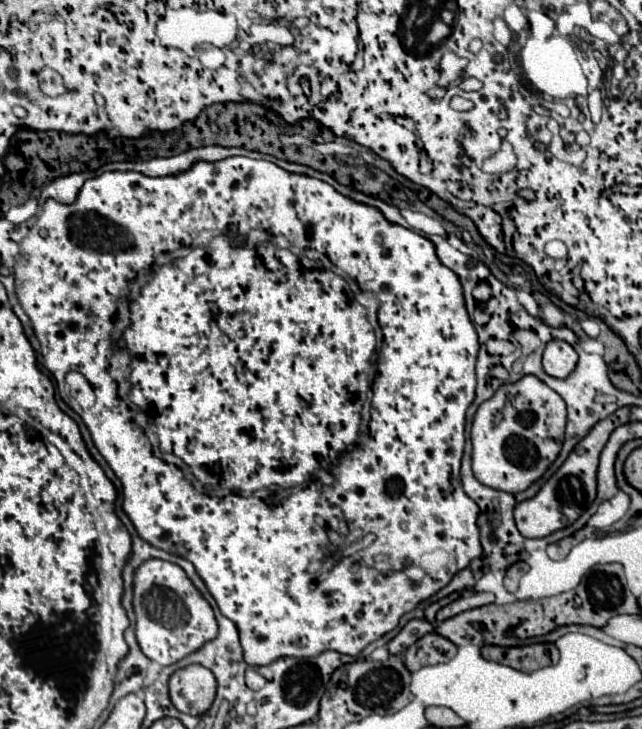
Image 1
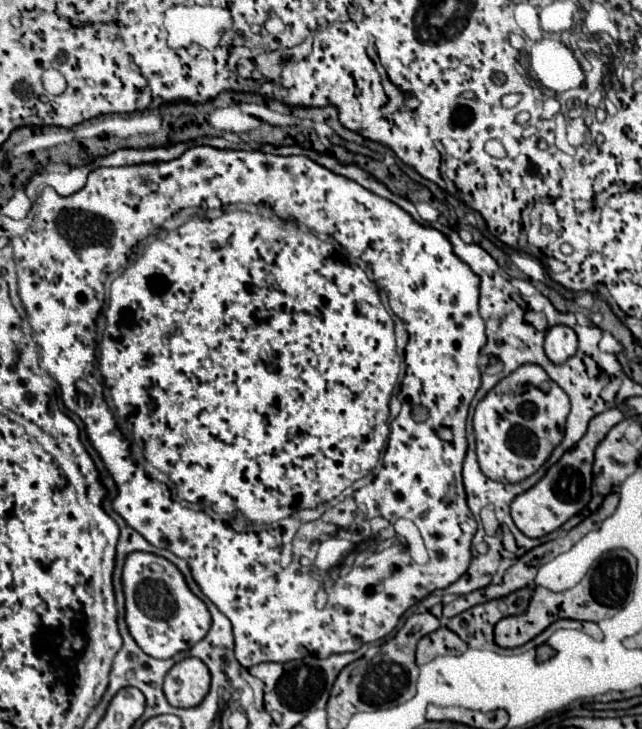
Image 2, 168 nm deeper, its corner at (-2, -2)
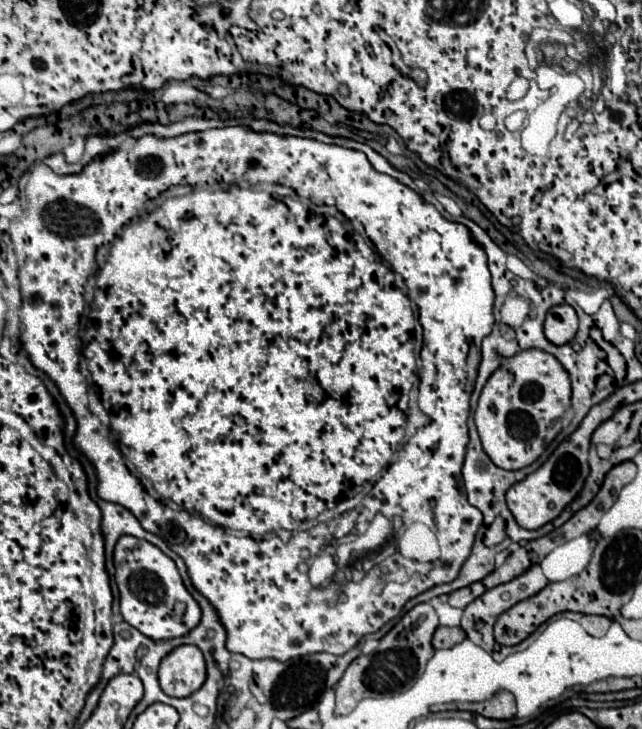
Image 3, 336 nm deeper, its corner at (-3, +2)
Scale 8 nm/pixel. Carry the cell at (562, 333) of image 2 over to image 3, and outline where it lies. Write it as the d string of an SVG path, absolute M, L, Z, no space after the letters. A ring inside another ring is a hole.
M568 304L554 306L546 314L544 334L546 334L546 338L552 344L562 346L562 344L572 342L574 336L576 336L576 332L578 332L578 316L576 316L574 308L570 308Z

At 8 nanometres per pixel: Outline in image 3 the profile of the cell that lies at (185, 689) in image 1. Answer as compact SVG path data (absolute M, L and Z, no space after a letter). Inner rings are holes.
M178 646L158 670L160 688L174 698L186 698L206 682L206 662L196 646Z

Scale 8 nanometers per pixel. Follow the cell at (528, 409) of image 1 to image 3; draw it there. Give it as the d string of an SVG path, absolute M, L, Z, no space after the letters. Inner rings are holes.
M524 350L500 366L486 382L474 421L488 458L504 470L530 466L558 436L562 414L570 406L570 378L562 364L548 352Z

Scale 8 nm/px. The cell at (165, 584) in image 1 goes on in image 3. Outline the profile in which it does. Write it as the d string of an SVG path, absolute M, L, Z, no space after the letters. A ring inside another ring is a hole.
M122 536L114 550L114 566L120 590L120 612L128 624L150 640L172 640L196 628L200 622L200 606L186 590L174 560L160 548L134 536Z

